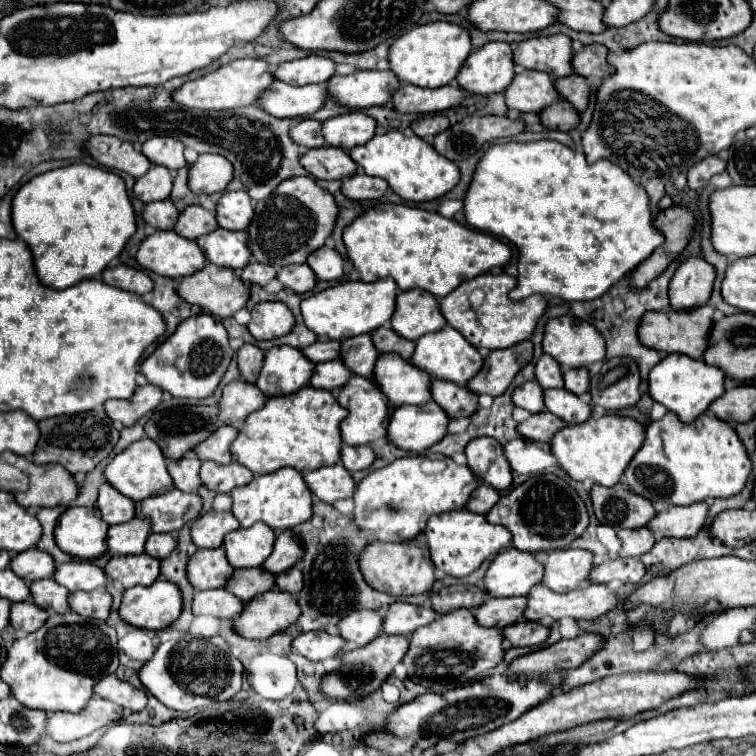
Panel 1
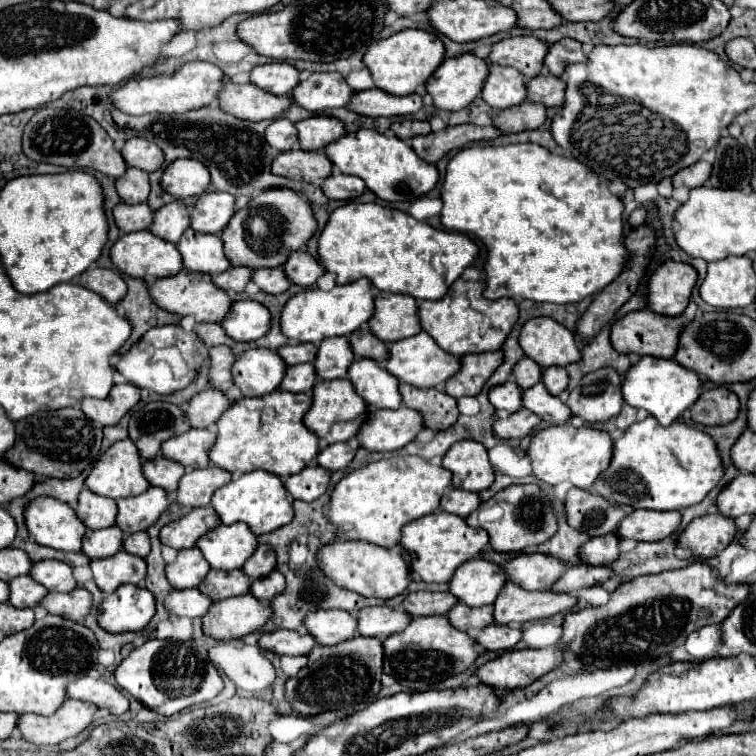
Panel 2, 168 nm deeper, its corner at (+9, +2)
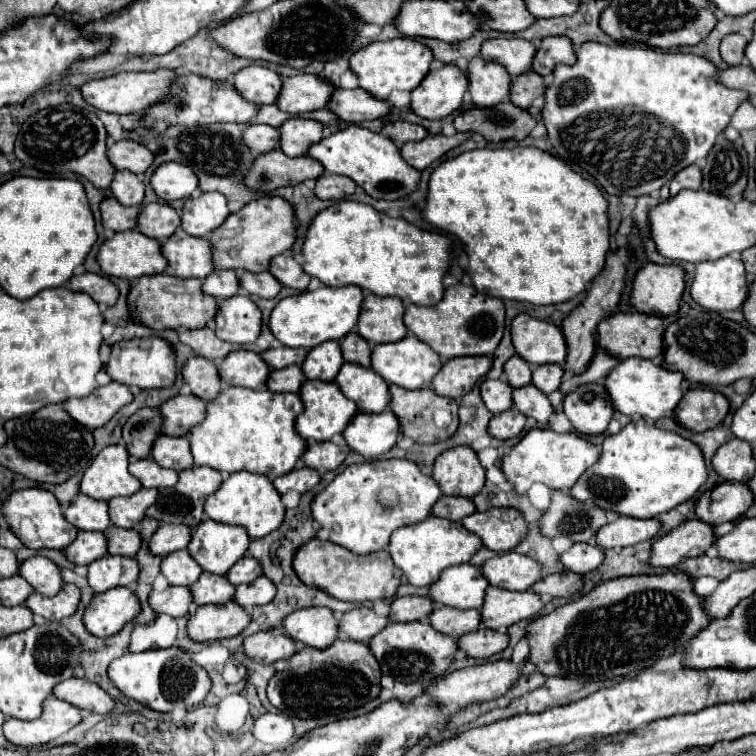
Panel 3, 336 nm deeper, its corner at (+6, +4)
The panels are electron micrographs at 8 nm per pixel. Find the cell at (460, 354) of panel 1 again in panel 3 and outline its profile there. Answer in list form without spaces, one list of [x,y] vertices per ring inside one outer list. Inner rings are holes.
[[[408,334],[398,342],[372,346],[372,366],[370,368],[378,376],[382,376],[384,382],[388,382],[388,384],[396,384],[396,386],[402,386],[406,390],[416,390],[416,388],[430,384],[430,380],[442,368],[442,360],[436,352],[432,352],[432,348],[428,344],[416,340],[416,336]]]

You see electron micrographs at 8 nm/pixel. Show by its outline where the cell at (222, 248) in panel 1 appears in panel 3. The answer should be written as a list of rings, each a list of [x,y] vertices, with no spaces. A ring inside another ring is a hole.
[[[182,228],[162,242],[160,250],[168,260],[166,272],[172,276],[202,280],[214,270],[210,242],[206,238],[188,236]]]

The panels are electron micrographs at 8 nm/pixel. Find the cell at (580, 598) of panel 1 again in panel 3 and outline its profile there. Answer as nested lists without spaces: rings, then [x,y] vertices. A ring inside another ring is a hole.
[[[488,586],[482,604],[482,626],[490,630],[508,628],[520,620],[530,620],[542,610],[544,602],[532,590],[510,592],[496,586]]]

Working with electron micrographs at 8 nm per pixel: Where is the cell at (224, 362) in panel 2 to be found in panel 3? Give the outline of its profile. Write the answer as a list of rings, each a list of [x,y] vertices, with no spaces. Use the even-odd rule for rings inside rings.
[[[192,356],[184,362],[182,378],[192,388],[192,394],[204,402],[214,400],[216,394],[222,390],[222,382],[220,382],[216,364],[200,356]]]

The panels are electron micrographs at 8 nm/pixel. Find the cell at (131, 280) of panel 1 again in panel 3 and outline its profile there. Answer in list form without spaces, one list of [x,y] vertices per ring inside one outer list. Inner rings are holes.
[[[78,274],[70,278],[70,290],[72,292],[86,292],[88,296],[92,296],[92,300],[96,300],[98,304],[106,304],[112,306],[118,300],[118,288],[100,274]]]

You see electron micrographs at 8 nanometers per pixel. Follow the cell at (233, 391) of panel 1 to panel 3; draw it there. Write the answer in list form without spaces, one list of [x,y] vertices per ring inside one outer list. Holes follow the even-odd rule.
[[[174,396],[160,406],[160,414],[164,424],[160,426],[160,434],[164,436],[184,436],[196,424],[200,424],[206,416],[206,404],[196,396]]]

